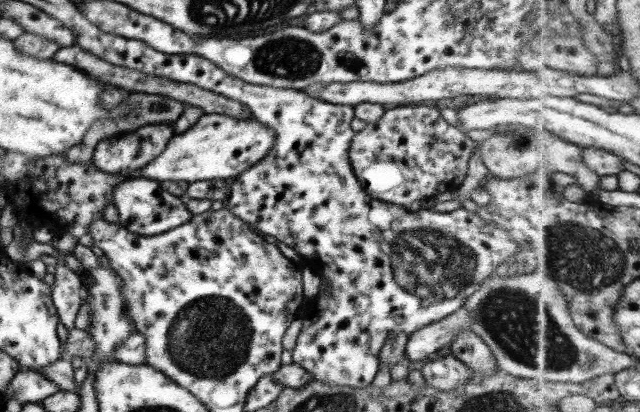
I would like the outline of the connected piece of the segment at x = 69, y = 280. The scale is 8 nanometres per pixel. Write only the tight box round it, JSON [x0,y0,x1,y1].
[51,258,84,331]

